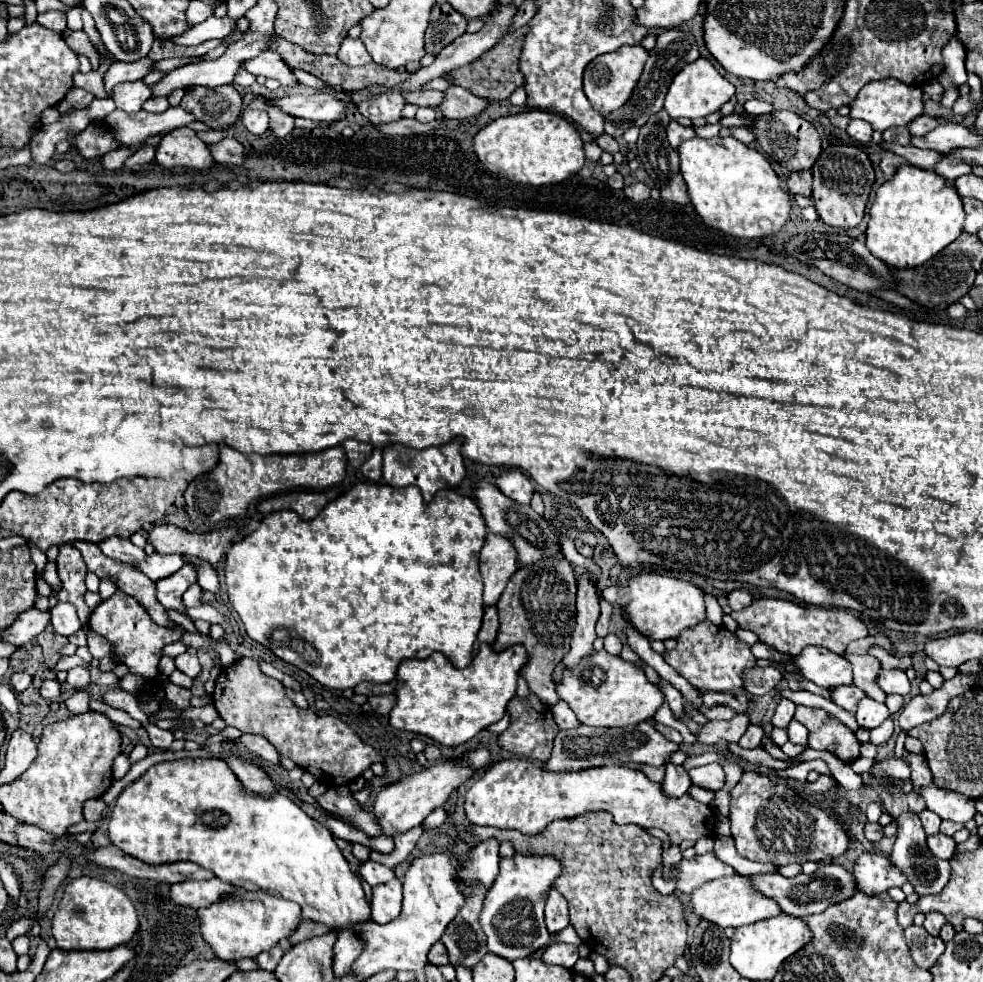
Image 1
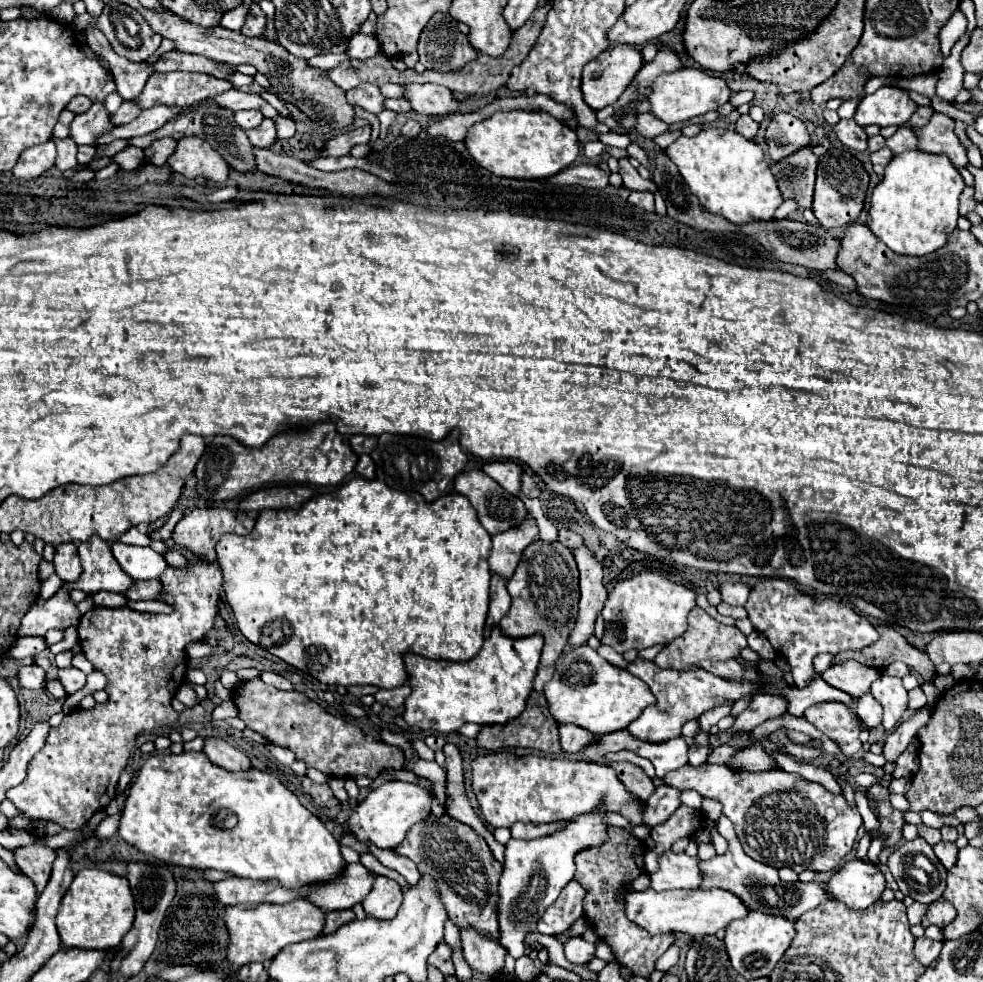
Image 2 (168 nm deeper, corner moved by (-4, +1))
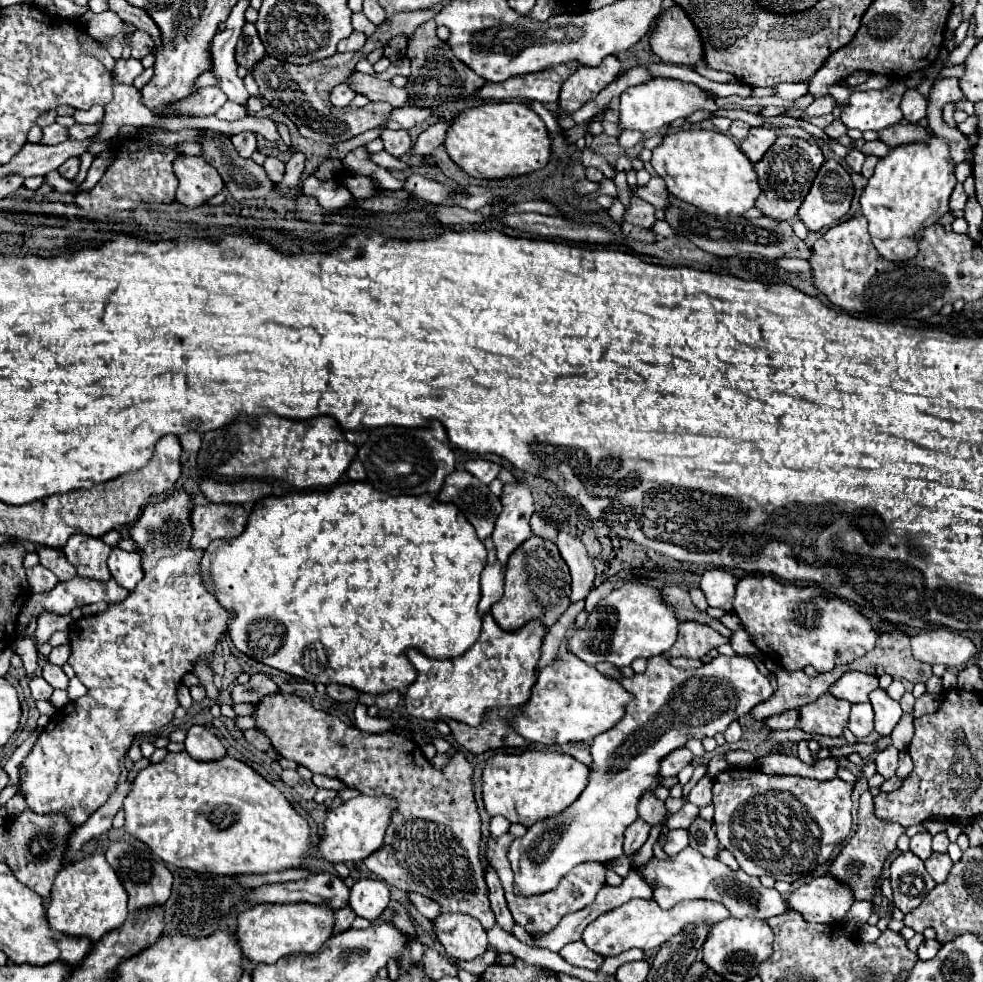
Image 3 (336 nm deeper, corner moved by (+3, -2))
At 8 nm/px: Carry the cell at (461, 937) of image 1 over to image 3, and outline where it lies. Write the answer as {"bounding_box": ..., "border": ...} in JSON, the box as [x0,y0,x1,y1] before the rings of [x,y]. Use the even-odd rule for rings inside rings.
{"bounding_box":[251,691,495,929],"border":[[[277,691],[265,695],[261,701],[253,703],[253,707],[255,713],[251,717],[257,721],[257,729],[271,739],[271,745],[279,751],[281,757],[307,767],[311,773],[337,777],[347,783],[347,787],[359,789],[365,795],[393,795],[399,801],[383,847],[363,861],[369,871],[373,871],[397,889],[417,891],[429,899],[435,899],[441,907],[441,913],[467,913],[471,917],[477,917],[485,929],[495,927],[495,915],[491,911],[487,895],[485,871],[479,859],[481,817],[473,799],[473,771],[463,753],[457,753],[449,761],[449,765],[439,771],[425,759],[417,743],[395,733],[377,735],[359,731],[357,727],[349,727],[341,719],[313,709],[297,695]]]}

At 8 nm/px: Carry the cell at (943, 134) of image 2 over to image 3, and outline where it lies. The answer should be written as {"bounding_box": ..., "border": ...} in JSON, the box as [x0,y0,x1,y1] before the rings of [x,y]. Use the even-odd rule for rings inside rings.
{"bounding_box":[879,123,933,147],"border":[[[897,123],[893,127],[887,127],[879,133],[879,139],[885,141],[889,147],[899,147],[899,145],[907,145],[907,143],[921,143],[927,141],[929,137],[933,137],[933,133],[919,125],[919,123]]]}

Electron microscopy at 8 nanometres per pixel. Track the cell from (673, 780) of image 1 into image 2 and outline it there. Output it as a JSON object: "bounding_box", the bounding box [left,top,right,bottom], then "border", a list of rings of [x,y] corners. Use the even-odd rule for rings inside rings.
{"bounding_box":[642,786,680,828],"border":[[[658,786],[656,792],[648,798],[644,812],[642,812],[642,824],[648,828],[658,826],[660,822],[666,822],[674,810],[680,806],[680,790],[674,790],[670,786]]]}

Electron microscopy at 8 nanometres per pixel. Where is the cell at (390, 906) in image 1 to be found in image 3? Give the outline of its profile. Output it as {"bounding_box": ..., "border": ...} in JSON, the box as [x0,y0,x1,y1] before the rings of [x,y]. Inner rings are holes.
{"bounding_box":[349,879,389,923],"border":[[[359,879],[351,887],[349,905],[359,917],[375,923],[389,905],[389,889],[379,879]]]}

